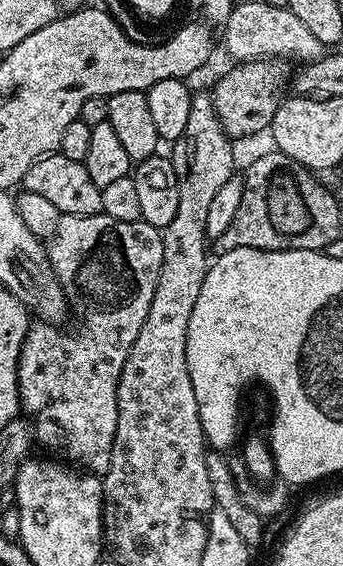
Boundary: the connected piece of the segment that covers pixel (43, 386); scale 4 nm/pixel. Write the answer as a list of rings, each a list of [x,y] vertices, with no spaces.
[[[105,214],[97,216],[63,216],[59,215],[56,230],[48,237],[48,251],[51,268],[61,280],[65,289],[69,307],[82,319],[82,329],[73,336],[70,332],[61,332],[62,328],[50,323],[34,322],[26,332],[26,337],[20,350],[18,363],[18,402],[21,411],[32,421],[32,436],[47,448],[47,453],[77,466],[91,474],[105,474],[112,462],[112,446],[116,438],[118,425],[118,383],[124,370],[124,362],[128,358],[128,350],[132,350],[132,342],[136,342],[136,334],[140,334],[140,326],[144,326],[144,318],[148,318],[148,310],[152,306],[152,294],[156,294],[156,282],[160,278],[160,266],[164,262],[164,242],[161,231],[153,228],[148,222],[133,220],[120,222],[120,218],[112,218]]]

